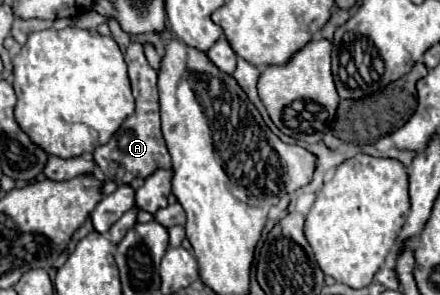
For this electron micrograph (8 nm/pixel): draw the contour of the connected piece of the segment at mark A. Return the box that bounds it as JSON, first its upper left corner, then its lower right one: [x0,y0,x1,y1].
[93,44,171,184]

